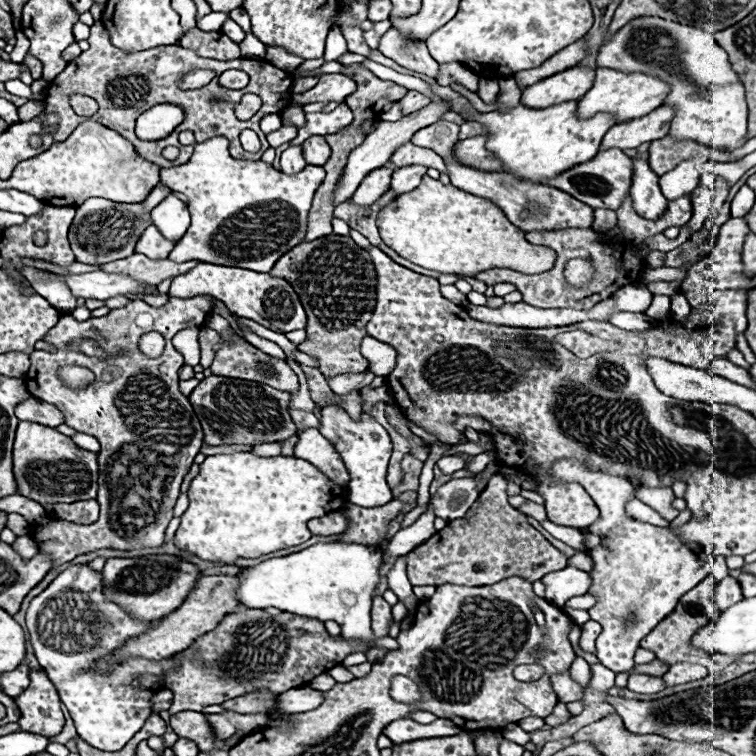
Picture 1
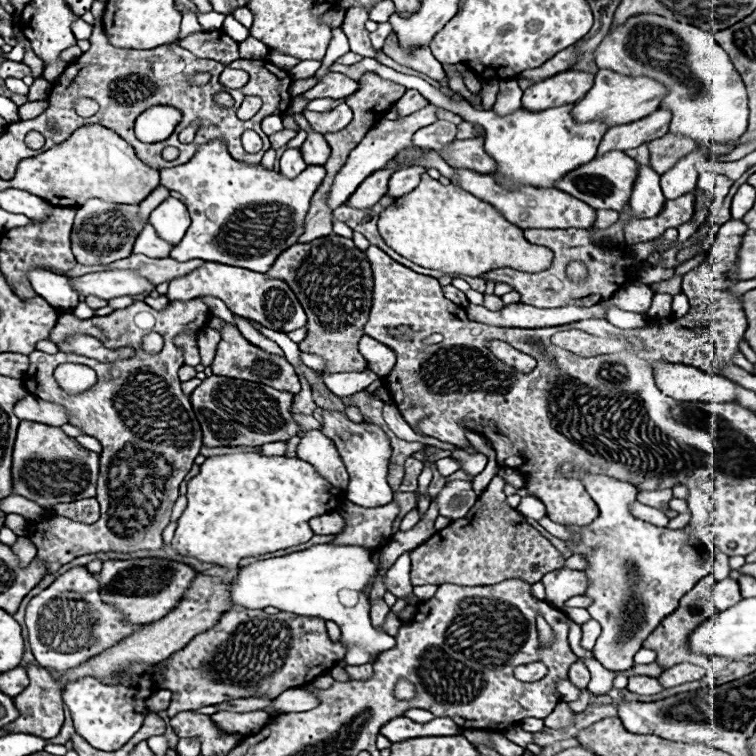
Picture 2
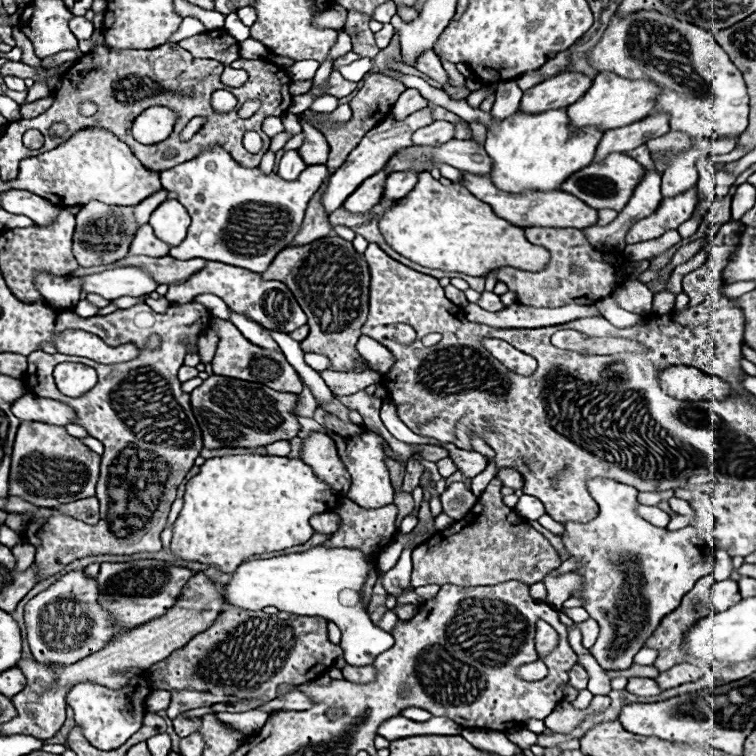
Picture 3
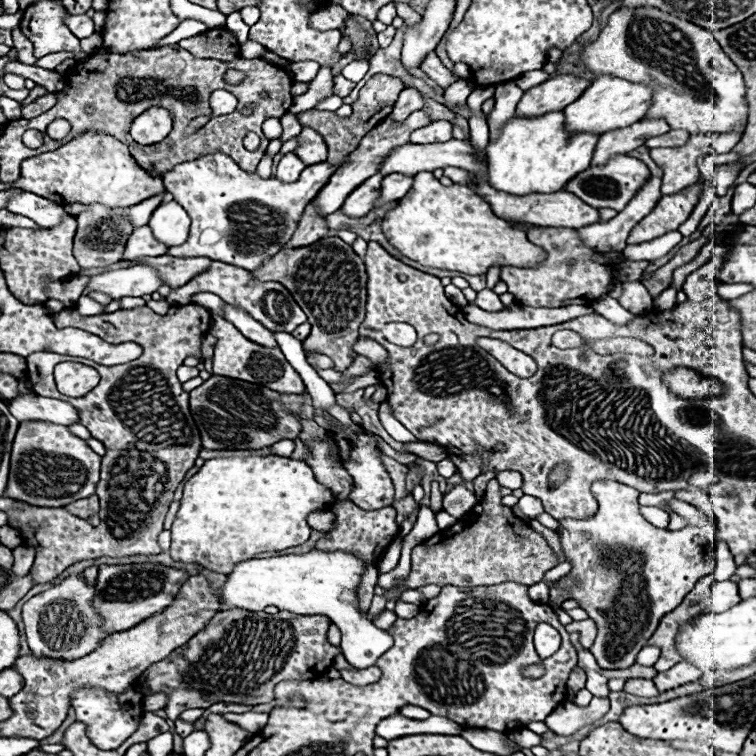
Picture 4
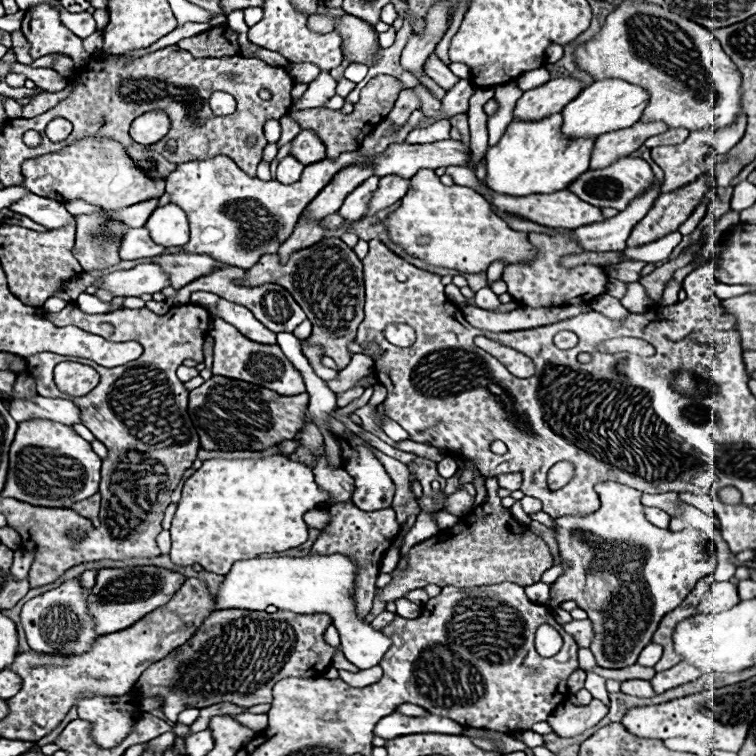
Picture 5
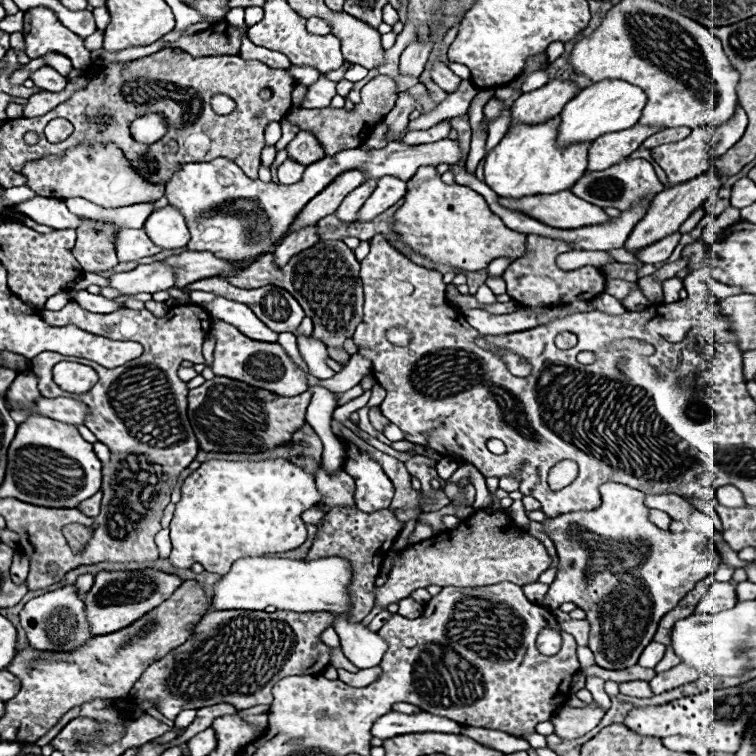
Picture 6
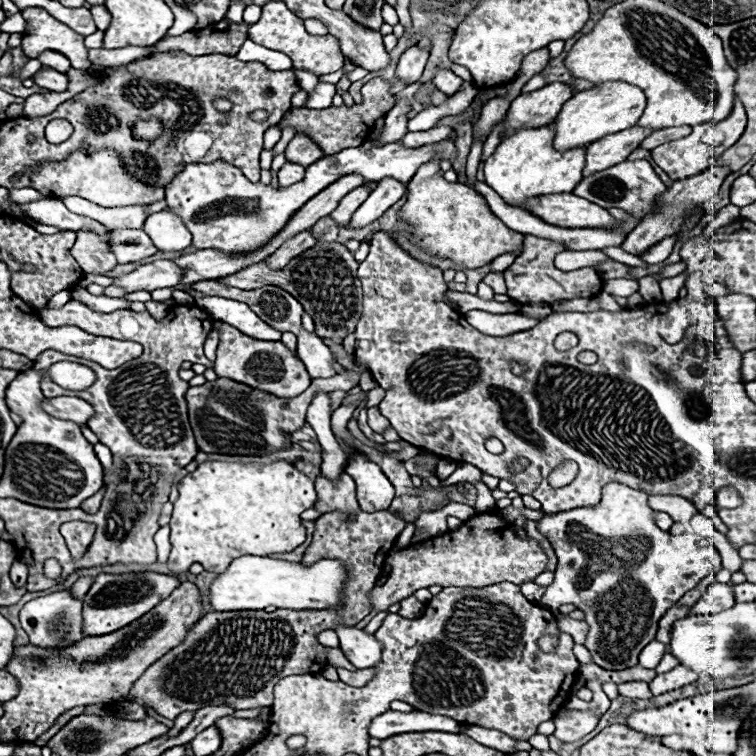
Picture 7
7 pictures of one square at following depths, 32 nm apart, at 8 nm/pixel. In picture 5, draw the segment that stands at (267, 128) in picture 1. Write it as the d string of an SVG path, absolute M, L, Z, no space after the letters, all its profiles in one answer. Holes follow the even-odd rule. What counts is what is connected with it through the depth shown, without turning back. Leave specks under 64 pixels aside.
M270 120L270 122L266 122L266 126L264 126L264 134L266 134L268 144L270 144L270 142L278 142L278 138L280 138L280 122L278 122L278 120Z

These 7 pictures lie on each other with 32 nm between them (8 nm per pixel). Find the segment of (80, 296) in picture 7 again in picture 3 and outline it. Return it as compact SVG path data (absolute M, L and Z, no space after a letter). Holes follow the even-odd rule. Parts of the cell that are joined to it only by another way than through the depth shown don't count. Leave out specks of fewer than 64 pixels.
M82 298L78 304L76 304L76 314L80 314L82 318L90 318L90 316L96 316L98 314L98 306L94 306L94 304L90 304L86 298Z

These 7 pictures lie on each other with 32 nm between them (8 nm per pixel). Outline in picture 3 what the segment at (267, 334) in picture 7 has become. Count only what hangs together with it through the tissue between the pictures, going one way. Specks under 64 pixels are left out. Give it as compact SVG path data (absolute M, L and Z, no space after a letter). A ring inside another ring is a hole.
M230 310L230 322L232 322L232 324L244 334L244 338L248 338L252 344L256 344L256 346L260 346L260 348L266 348L266 350L280 350L278 344L272 340L272 336L270 336L258 322L252 322L252 318Z

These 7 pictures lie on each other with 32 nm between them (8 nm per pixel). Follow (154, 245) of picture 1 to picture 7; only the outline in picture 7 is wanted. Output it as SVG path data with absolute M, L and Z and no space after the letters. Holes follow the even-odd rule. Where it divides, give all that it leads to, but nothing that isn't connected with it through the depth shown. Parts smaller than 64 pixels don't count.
M112 230L108 236L110 252L116 256L118 264L130 264L138 262L142 258L148 258L156 254L156 246L148 240L144 230Z

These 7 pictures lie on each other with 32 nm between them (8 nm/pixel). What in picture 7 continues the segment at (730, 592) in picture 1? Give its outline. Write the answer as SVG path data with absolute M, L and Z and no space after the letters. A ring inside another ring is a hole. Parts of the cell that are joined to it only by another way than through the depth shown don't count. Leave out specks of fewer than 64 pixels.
M714 582L706 590L706 594L702 594L702 598L692 606L690 616L696 616L696 614L716 614L716 612L728 610L732 606L734 606L732 584Z

